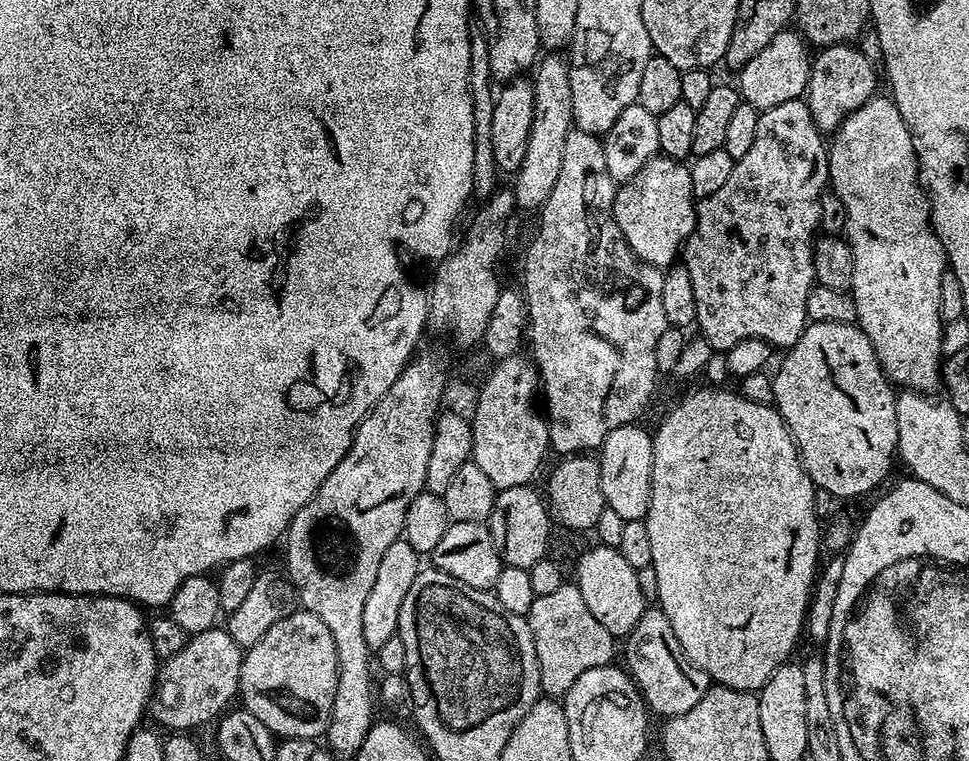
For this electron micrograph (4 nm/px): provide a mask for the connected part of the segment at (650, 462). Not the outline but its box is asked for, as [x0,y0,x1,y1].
[598,423,654,521]

